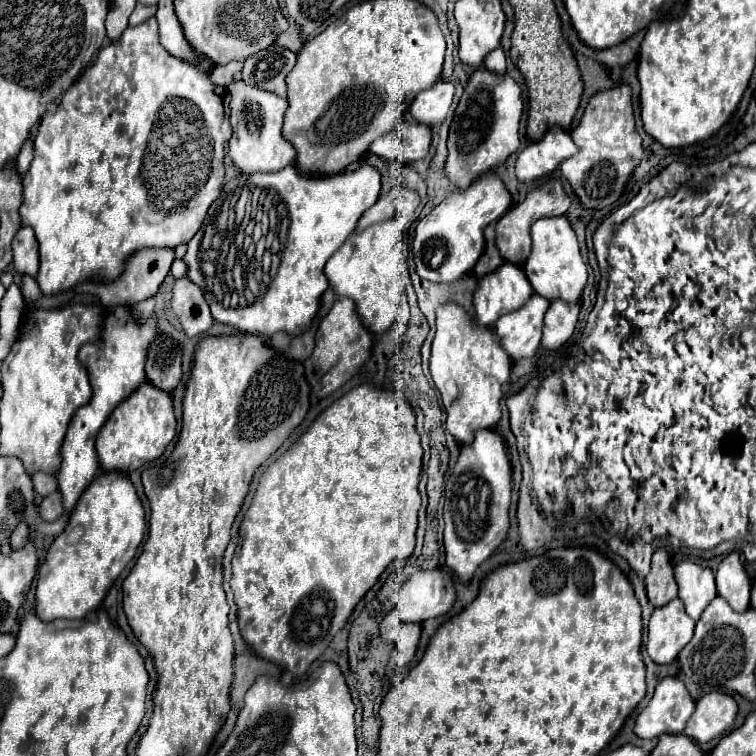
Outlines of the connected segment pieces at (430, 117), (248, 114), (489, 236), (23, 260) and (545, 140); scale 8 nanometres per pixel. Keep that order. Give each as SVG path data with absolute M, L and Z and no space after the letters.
M439 80L439 82L435 82L435 86L421 92L413 100L409 112L421 124L427 124L427 126L441 124L449 112L449 106L453 102L453 94L455 94L453 84Z
M231 82L227 86L231 96L231 128L233 136L229 140L229 158L243 174L253 172L279 172L289 164L295 164L295 148L281 136L283 114L287 110L287 100L277 94L247 86L245 82Z
M491 222L491 226L485 228L485 252L475 266L475 274L481 278L481 276L497 270L501 264L503 264L503 258L495 244L495 222Z
M23 226L13 238L13 264L19 274L35 276L39 268L37 238L29 226Z
M551 128L539 142L531 142L515 162L515 172L521 182L535 182L545 174L551 174L565 158L573 156L577 146L569 132L563 128Z

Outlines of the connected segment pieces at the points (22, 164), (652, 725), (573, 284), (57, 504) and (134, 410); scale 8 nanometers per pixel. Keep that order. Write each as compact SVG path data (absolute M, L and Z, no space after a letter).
M29 134L29 138L25 140L25 144L23 144L23 148L21 148L19 156L17 156L17 172L19 174L25 174L29 164L31 164L31 160L33 160L33 148L31 148L31 144L33 144L33 134Z
M667 676L657 684L653 698L637 716L635 734L639 738L657 738L663 732L679 734L685 730L693 710L695 702L683 680Z
M567 216L539 218L531 226L531 238L533 238L533 248L525 262L525 274L527 274L533 290L539 296L549 298L549 300L561 298L565 302L579 302L589 274L587 274L587 264L581 256L577 236L575 236Z
M53 492L53 494L45 496L43 502L39 504L39 516L45 522L55 522L61 514L63 514L63 504L61 504L59 492Z
M143 382L139 388L133 390L131 396L127 396L109 416L105 426L101 428L95 450L99 456L99 464L103 470L119 470L119 472L131 472L141 468L143 464L153 462L159 458L167 444L177 434L177 420L173 414L173 404L169 392L159 390L157 386L151 386L149 382Z

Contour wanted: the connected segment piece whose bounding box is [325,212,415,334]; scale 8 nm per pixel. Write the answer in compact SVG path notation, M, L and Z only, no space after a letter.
M397 212L385 222L371 224L361 232L353 232L325 264L325 276L329 284L339 296L347 296L355 302L357 314L361 316L363 324L375 334L389 330L389 326L397 318L397 310L405 294L403 274L407 272L407 252L403 250L403 234L413 220L413 214Z

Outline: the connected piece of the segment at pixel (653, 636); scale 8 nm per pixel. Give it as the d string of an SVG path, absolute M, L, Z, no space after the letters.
M679 598L655 608L649 620L647 652L657 664L671 664L685 644L693 638L695 620L687 616Z

